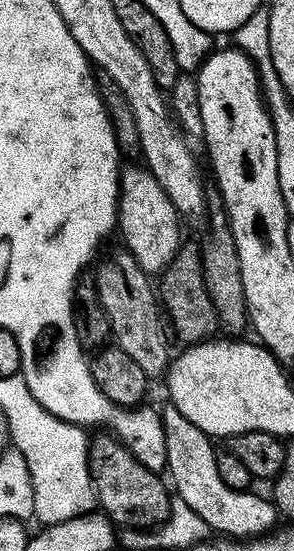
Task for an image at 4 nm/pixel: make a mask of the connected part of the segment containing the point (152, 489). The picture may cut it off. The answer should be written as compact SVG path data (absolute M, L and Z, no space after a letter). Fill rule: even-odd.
M106 436L90 443L91 485L95 488L97 506L119 528L150 531L167 521L172 495L156 471L145 468L122 446L118 438Z

